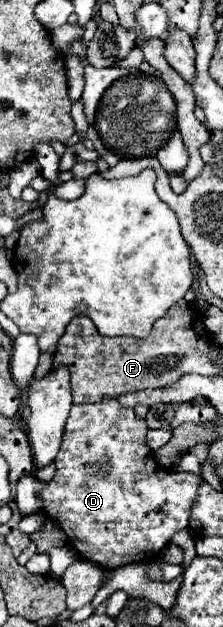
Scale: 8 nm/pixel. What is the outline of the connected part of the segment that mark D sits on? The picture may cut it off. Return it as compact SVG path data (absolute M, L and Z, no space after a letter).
M118 399L74 405L64 427L62 447L54 459L56 473L46 483L44 491L40 491L44 513L60 525L78 555L98 563L106 571L158 557L174 533L188 527L190 521L190 509L196 499L200 479L194 473L170 473L158 465L152 467L150 459L154 457L146 445L146 431L146 421L136 417L134 409L120 407Z

